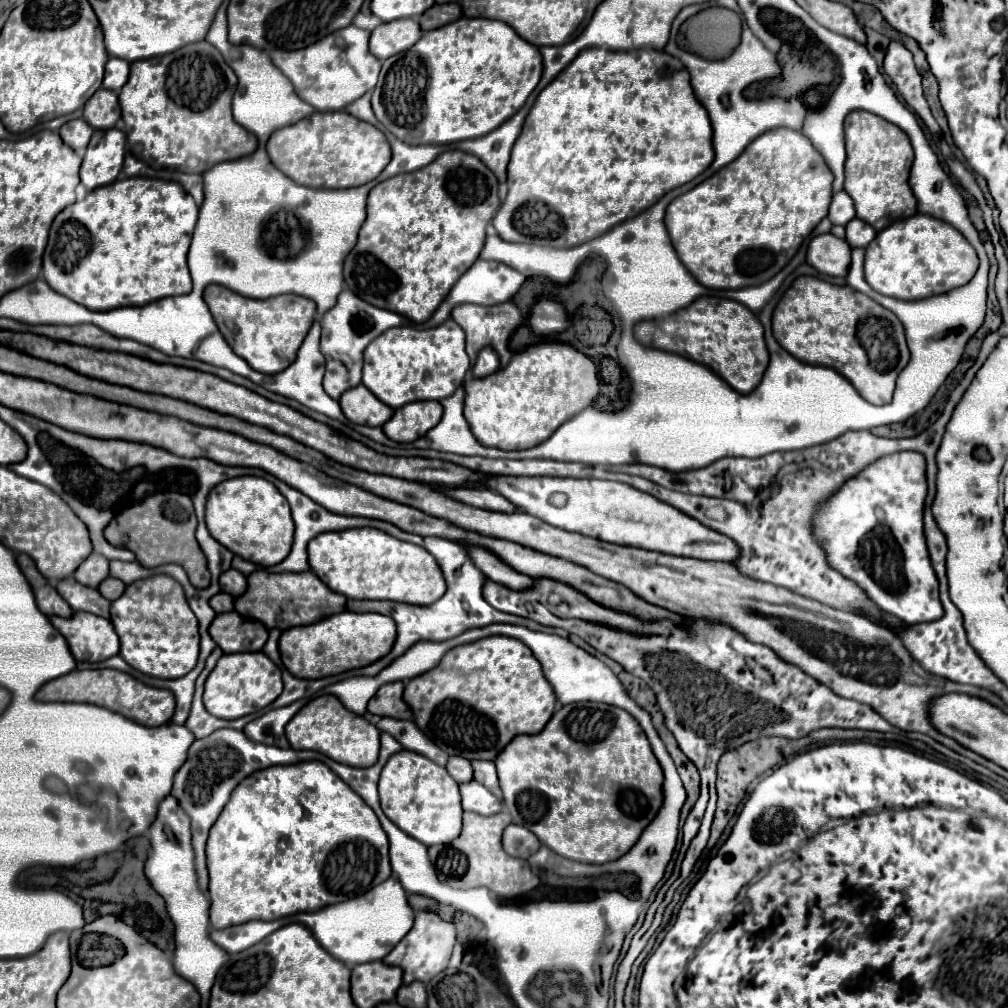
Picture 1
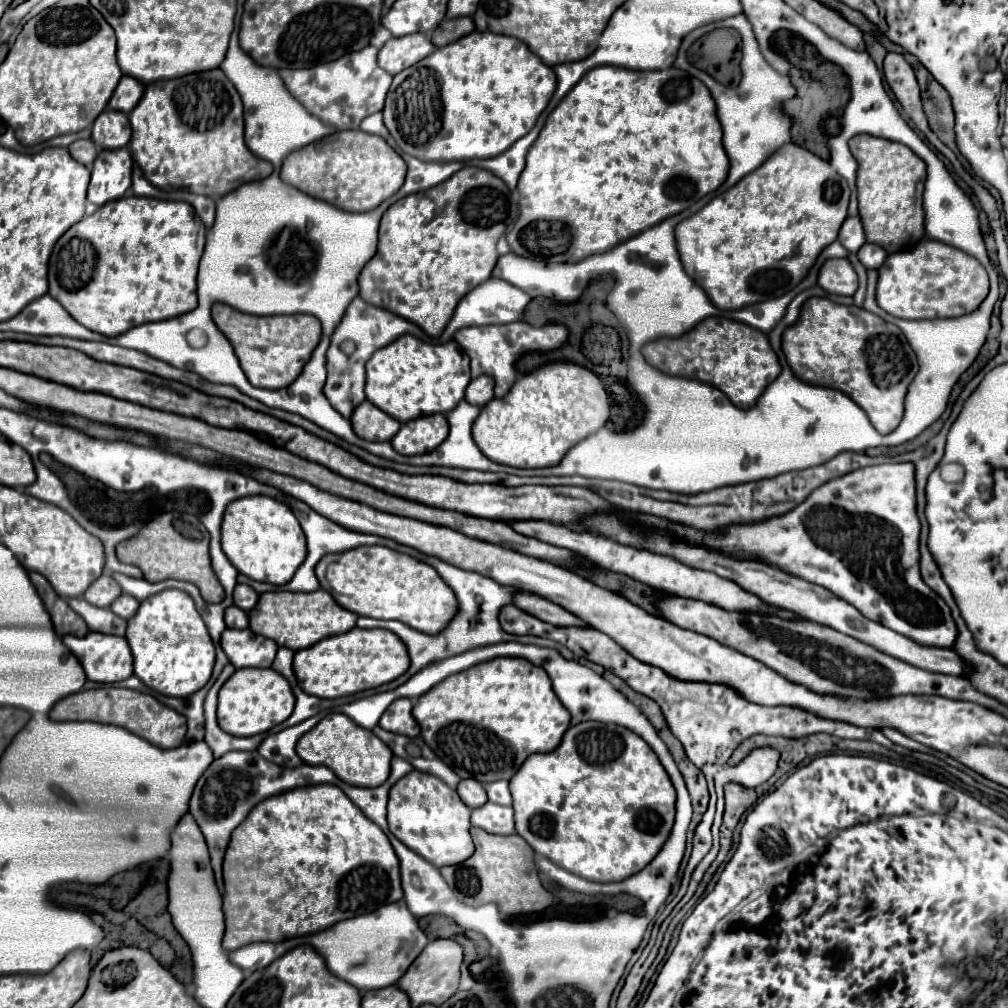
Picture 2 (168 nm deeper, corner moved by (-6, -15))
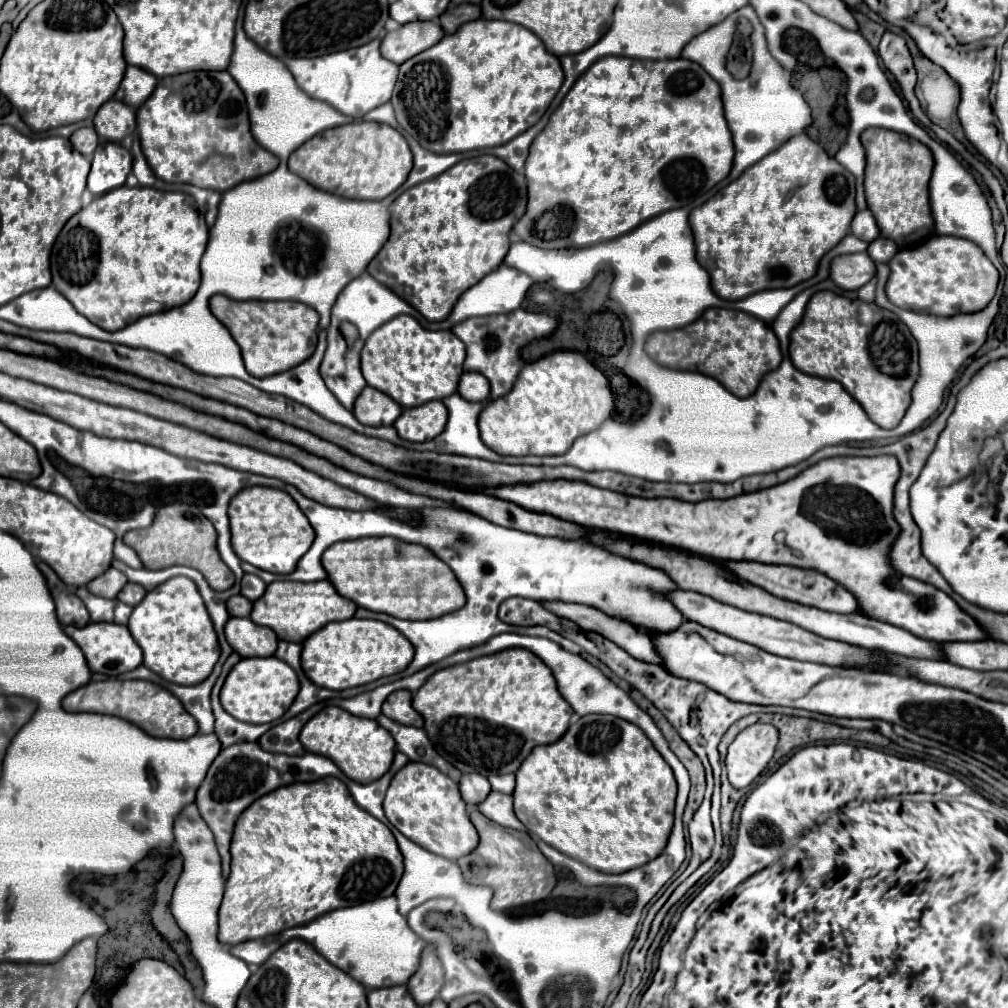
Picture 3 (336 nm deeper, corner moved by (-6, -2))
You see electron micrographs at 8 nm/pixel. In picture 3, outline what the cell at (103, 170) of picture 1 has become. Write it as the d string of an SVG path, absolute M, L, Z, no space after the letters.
M100 142L94 160L92 170L88 174L88 190L94 196L106 194L114 188L124 186L126 176L132 170L132 154L118 142Z

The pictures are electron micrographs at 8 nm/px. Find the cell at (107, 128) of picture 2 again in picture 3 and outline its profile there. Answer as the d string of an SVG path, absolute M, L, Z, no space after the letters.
M108 100L96 112L94 128L98 136L112 142L120 142L126 134L136 132L136 112L130 110L130 106L126 106L124 102Z

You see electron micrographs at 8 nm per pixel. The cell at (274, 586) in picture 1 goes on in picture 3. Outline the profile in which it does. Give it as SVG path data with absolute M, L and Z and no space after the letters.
M328 580L304 584L304 582L272 582L268 584L262 598L254 602L252 620L260 626L272 628L280 640L304 642L312 632L324 628L336 620L348 620L356 612L356 604L342 598Z

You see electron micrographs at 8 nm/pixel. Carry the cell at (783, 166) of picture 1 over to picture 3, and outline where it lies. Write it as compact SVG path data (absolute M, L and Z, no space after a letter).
M798 134L690 212L688 222L694 234L696 260L706 268L714 292L724 300L742 300L760 290L796 286L812 278L820 258L848 234L848 224L856 212L854 196L854 176L814 140Z

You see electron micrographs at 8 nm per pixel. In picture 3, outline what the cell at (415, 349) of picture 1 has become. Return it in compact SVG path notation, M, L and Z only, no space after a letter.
M396 316L370 334L362 348L362 374L372 388L388 394L402 408L422 406L456 392L466 352L452 330L424 330L412 316Z

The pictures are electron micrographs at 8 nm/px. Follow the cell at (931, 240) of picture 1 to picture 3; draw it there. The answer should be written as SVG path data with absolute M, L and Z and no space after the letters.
M930 236L928 242L922 242L912 248L902 248L894 254L888 262L890 276L886 282L886 296L888 300L904 310L924 312L924 314L938 314L938 316L954 316L958 312L978 312L990 302L998 284L998 270L986 258L986 254L970 240L956 238L956 236Z

